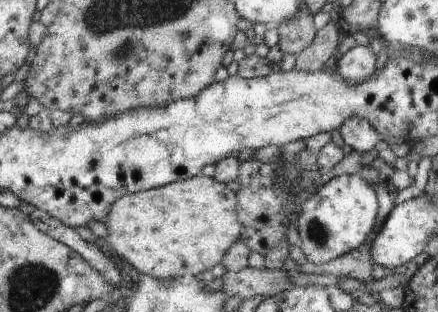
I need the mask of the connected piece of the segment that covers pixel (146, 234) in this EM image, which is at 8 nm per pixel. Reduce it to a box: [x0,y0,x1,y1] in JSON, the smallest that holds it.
[102,174,244,280]

